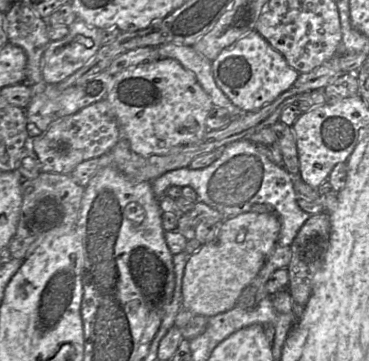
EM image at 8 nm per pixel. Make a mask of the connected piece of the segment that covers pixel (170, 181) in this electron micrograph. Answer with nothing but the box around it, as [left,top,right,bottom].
[157,139,311,246]

